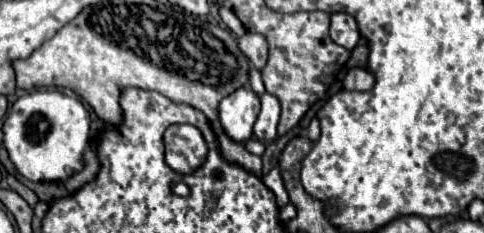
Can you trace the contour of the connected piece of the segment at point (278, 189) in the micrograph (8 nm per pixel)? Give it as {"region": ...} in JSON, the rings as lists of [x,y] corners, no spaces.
{"region":[[[273,168],[267,176],[263,176],[263,182],[265,182],[267,188],[271,188],[271,190],[275,192],[275,196],[277,196],[277,204],[279,204],[281,208],[289,204],[287,190],[285,190],[285,186],[283,186],[283,180],[281,180],[281,174],[279,174],[277,168]]]}

